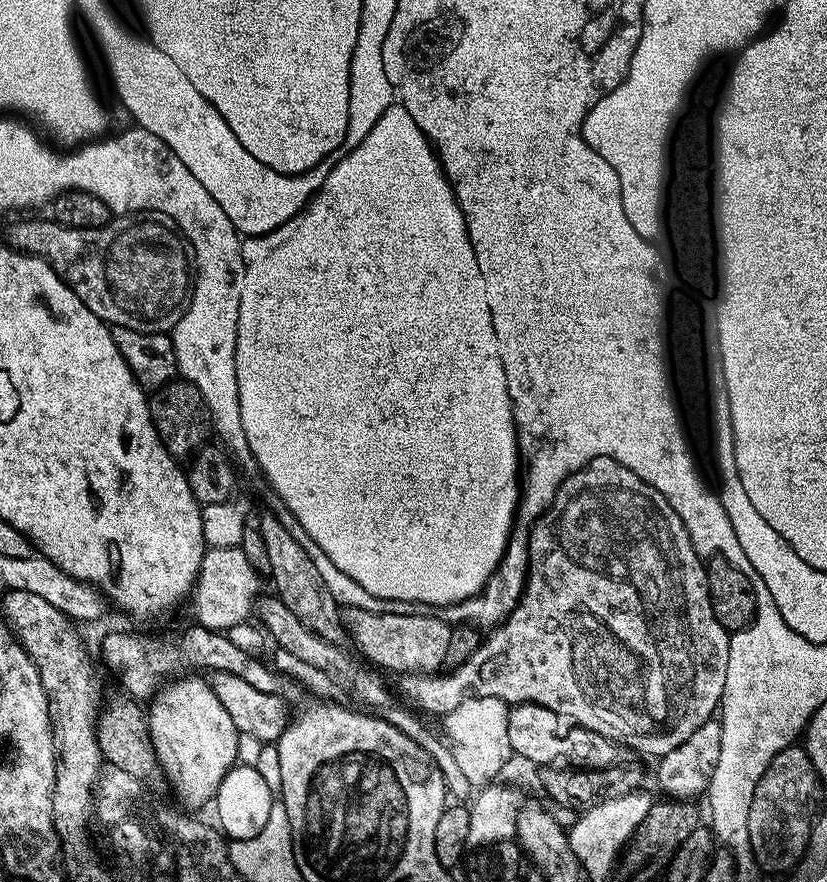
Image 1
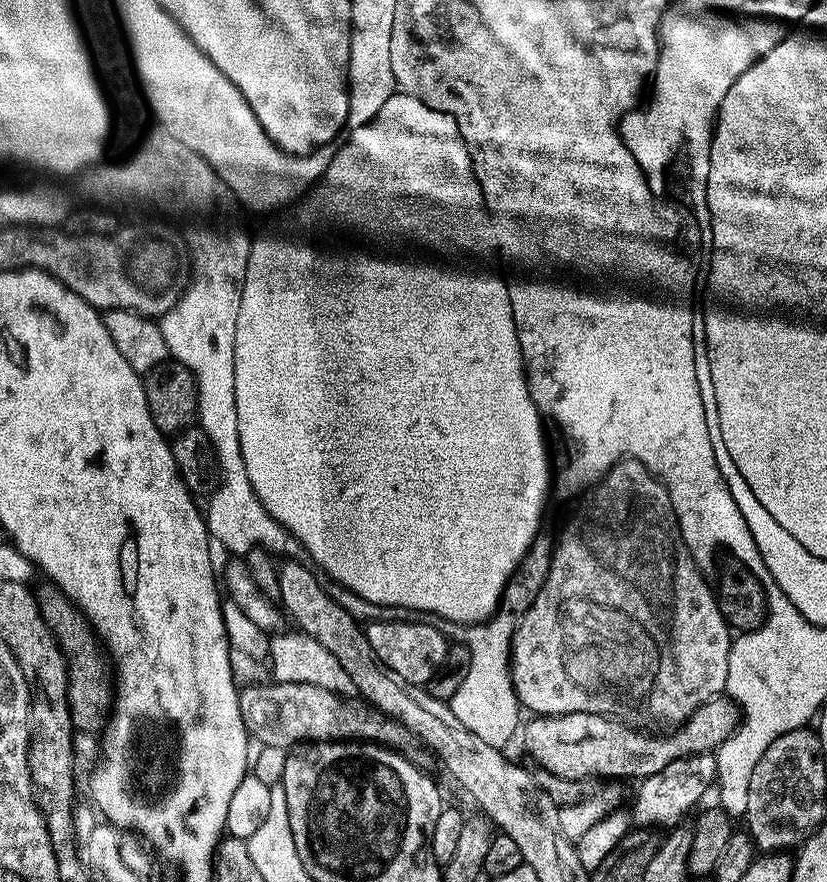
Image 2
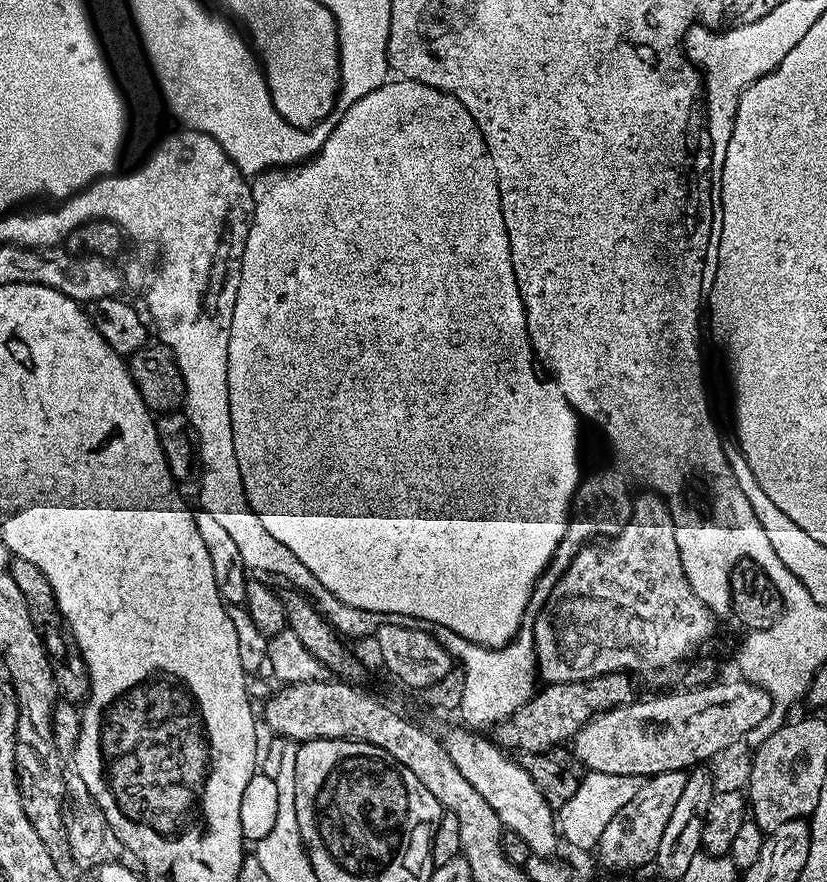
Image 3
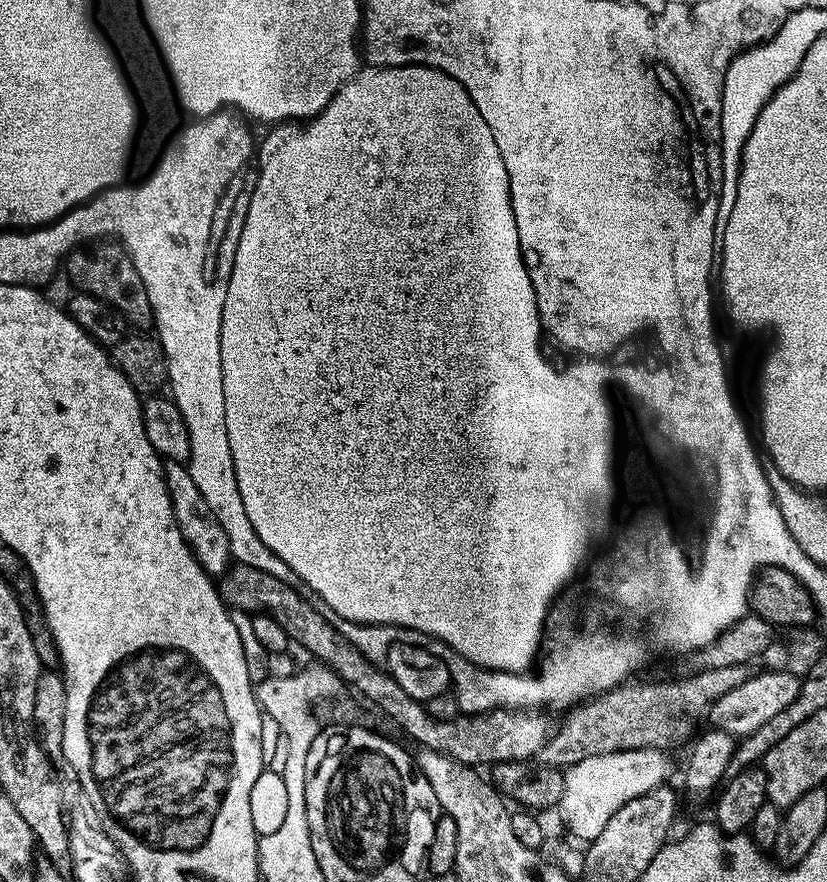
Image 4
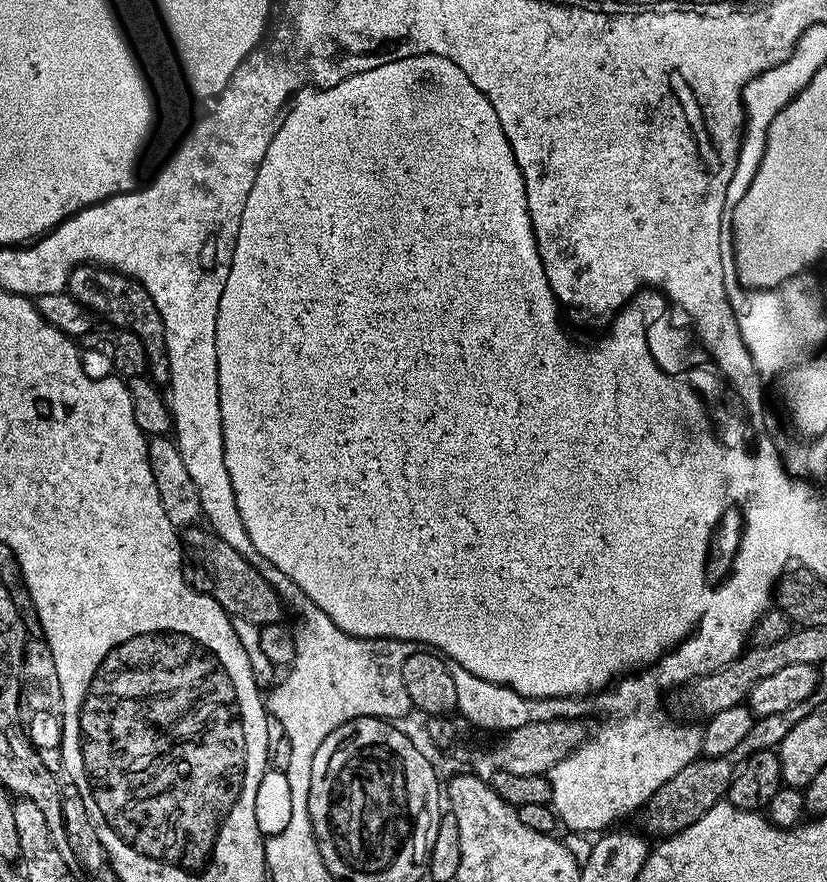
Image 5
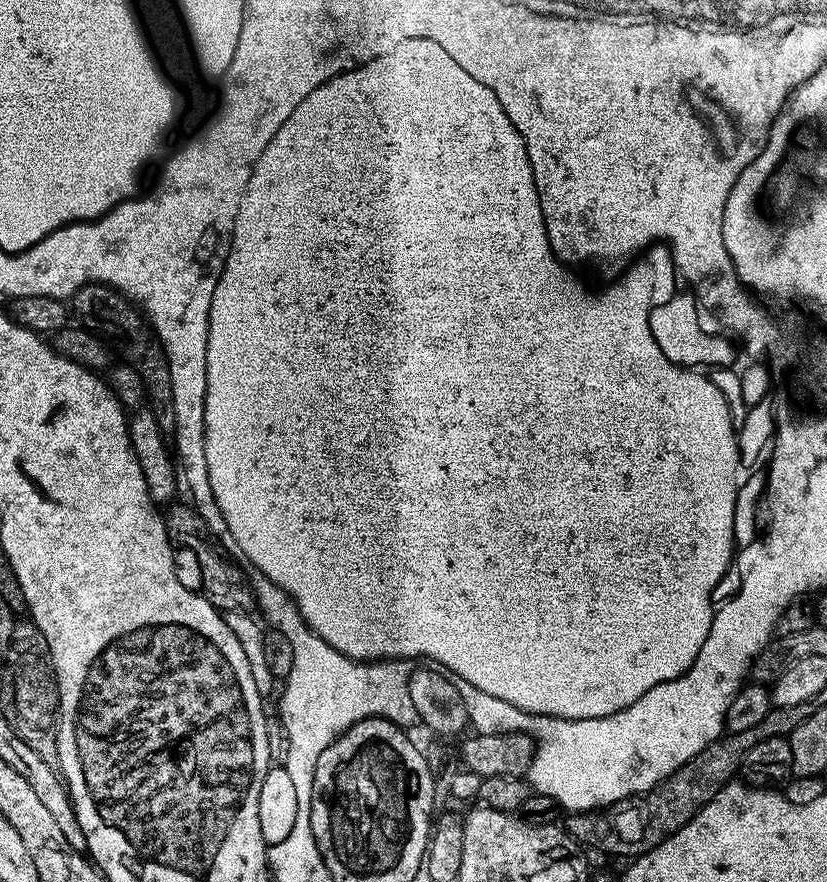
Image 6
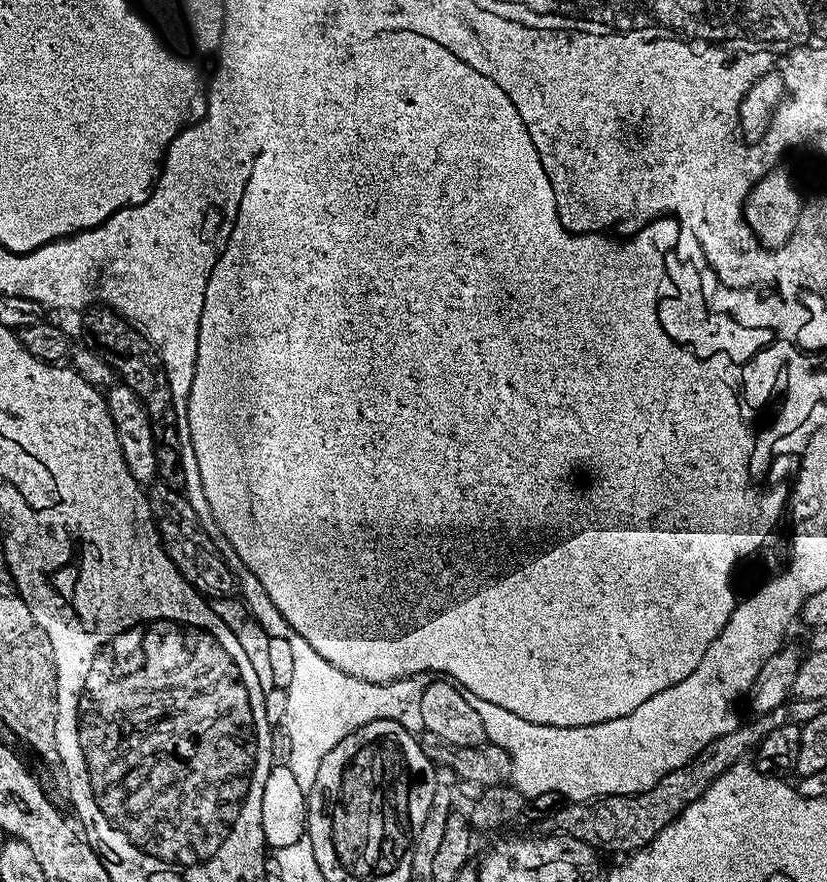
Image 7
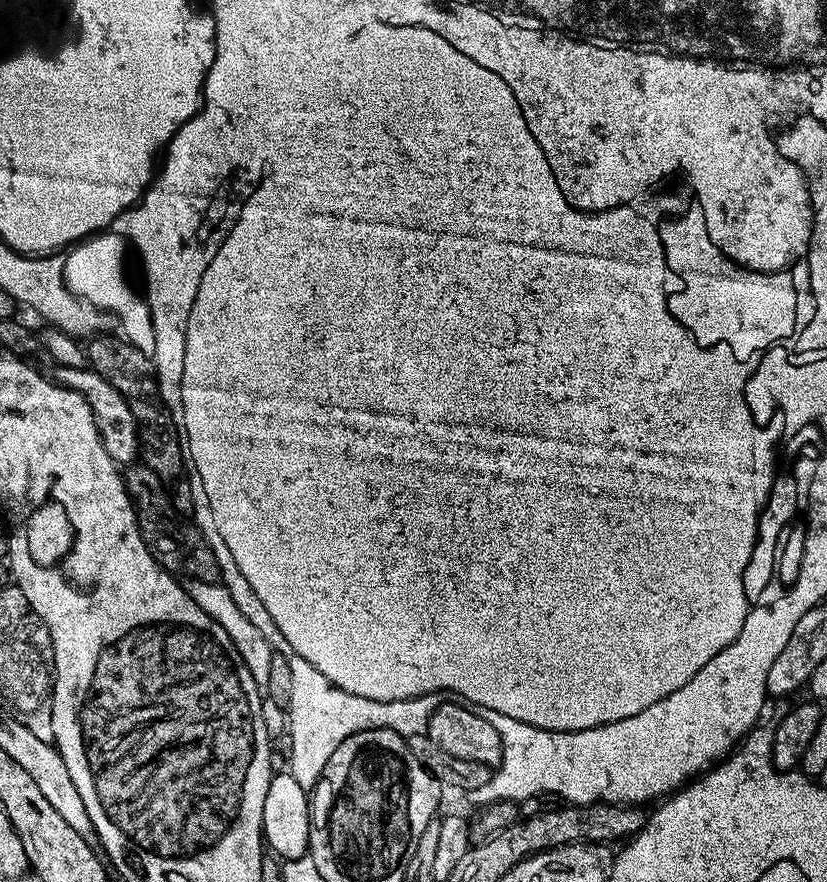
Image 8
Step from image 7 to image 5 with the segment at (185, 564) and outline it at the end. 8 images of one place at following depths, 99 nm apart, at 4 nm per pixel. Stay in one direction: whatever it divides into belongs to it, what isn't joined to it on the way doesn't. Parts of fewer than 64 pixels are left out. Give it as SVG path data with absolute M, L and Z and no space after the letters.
M193 527L187 533L186 544L189 549L192 547L200 555L200 560L204 563L213 586L216 587L214 589L216 600L224 607L224 611L231 617L241 616L246 618L246 622L254 622L261 626L281 623L284 620L285 601L275 586L264 577L263 571L257 565L246 562L246 558L238 554L234 546L222 542L222 538L218 538L215 532L201 528Z

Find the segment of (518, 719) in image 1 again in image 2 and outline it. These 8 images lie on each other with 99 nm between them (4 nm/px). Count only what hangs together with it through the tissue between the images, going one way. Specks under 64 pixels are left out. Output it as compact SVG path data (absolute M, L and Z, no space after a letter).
M717 698L706 702L698 710L694 710L694 714L679 728L667 733L667 734L649 734L644 730L637 730L632 727L631 724L624 723L623 720L617 720L610 716L599 716L598 714L586 714L585 712L571 712L565 716L536 716L532 718L532 721L525 723L522 728L524 732L524 748L533 756L537 761L535 762L539 767L546 769L550 774L558 774L558 778L570 778L571 780L586 780L589 778L597 778L596 776L608 776L604 778L620 778L616 776L625 776L628 780L633 782L639 782L644 779L645 776L650 774L658 774L658 770L666 770L666 766L670 762L674 762L678 758L683 756L696 756L699 752L711 752L715 753L722 742L726 742L726 738L730 738L732 732L737 731L738 725L742 719L742 713L738 707L737 701L732 698Z

